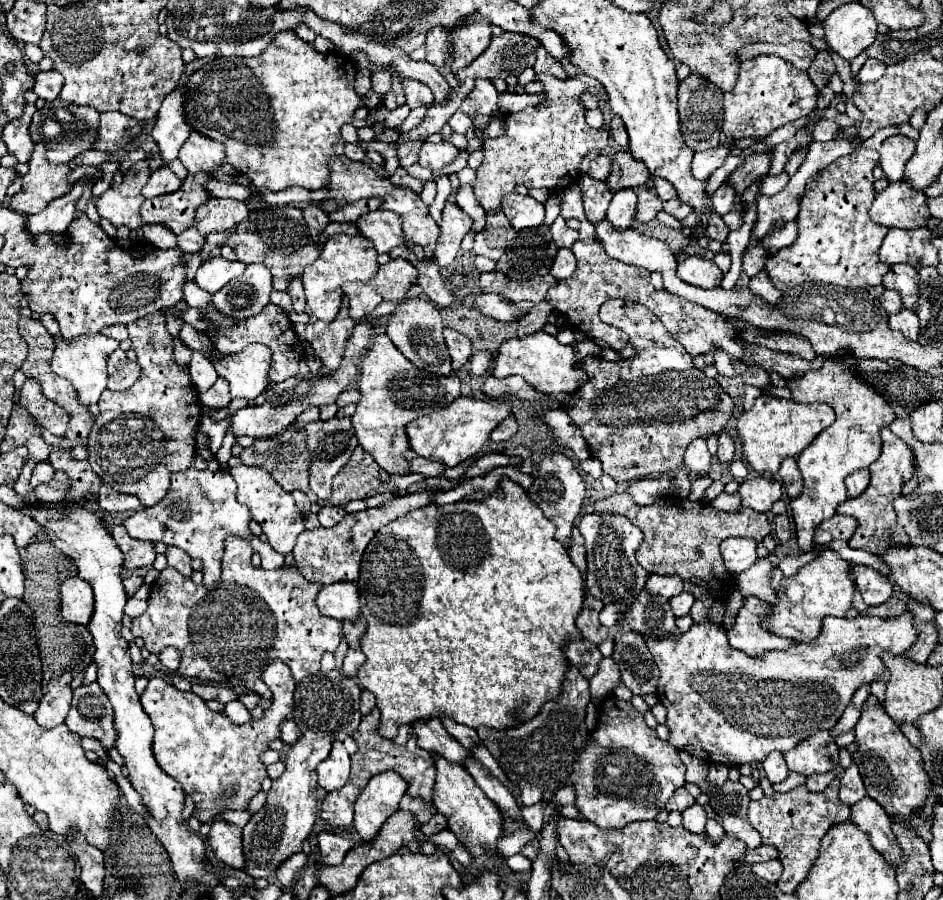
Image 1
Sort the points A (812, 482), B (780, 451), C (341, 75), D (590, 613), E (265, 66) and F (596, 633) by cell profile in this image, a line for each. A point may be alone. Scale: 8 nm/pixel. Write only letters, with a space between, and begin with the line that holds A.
A
B
C E
D F

